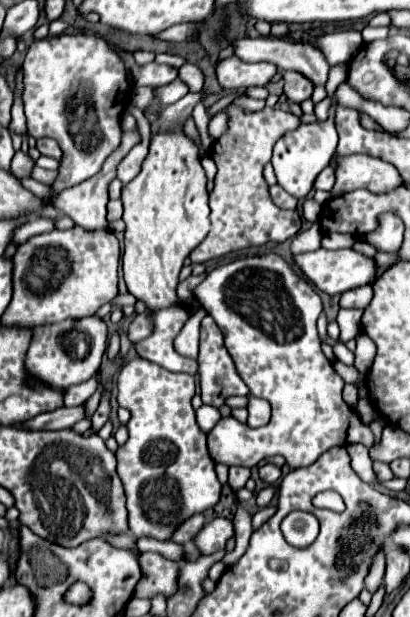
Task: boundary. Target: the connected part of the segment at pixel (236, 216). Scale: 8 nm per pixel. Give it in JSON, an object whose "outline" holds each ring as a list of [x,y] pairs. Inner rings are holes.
{"outline":[[[230,108],[230,128],[228,132],[218,138],[212,146],[212,160],[216,162],[218,174],[214,178],[214,190],[210,192],[210,220],[212,220],[212,228],[208,232],[208,236],[190,252],[190,260],[192,264],[200,264],[218,256],[224,256],[228,252],[236,252],[242,248],[250,248],[250,246],[262,246],[266,242],[284,242],[292,236],[296,236],[296,232],[300,230],[298,226],[298,212],[296,210],[282,210],[278,208],[270,194],[268,194],[268,184],[262,176],[262,168],[266,162],[270,162],[272,158],[272,148],[278,142],[278,138],[282,134],[286,134],[286,130],[294,130],[298,128],[298,116],[294,116],[288,110],[280,110],[280,108],[264,108],[260,112],[242,112],[238,108]]]}

